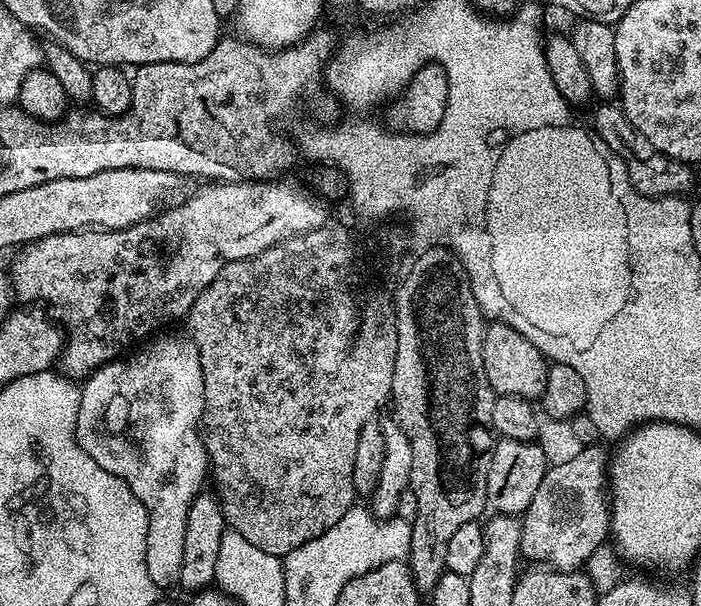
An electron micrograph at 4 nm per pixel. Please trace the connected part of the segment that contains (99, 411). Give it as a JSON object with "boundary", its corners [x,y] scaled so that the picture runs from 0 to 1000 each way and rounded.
{"boundary":[[[240,551],[224,553],[183,584],[190,587],[161,591],[137,609],[118,629],[114,668],[108,678],[108,726],[117,743],[123,743],[123,749],[146,769],[146,776],[174,789],[191,815],[194,830],[211,845],[205,916],[208,947],[214,947],[214,960],[220,960],[228,974],[250,972],[255,965],[260,908],[265,903],[265,855],[277,822],[292,804],[300,779],[297,746],[282,711],[285,690],[291,685],[291,632],[282,571],[267,553],[234,553]]]}

